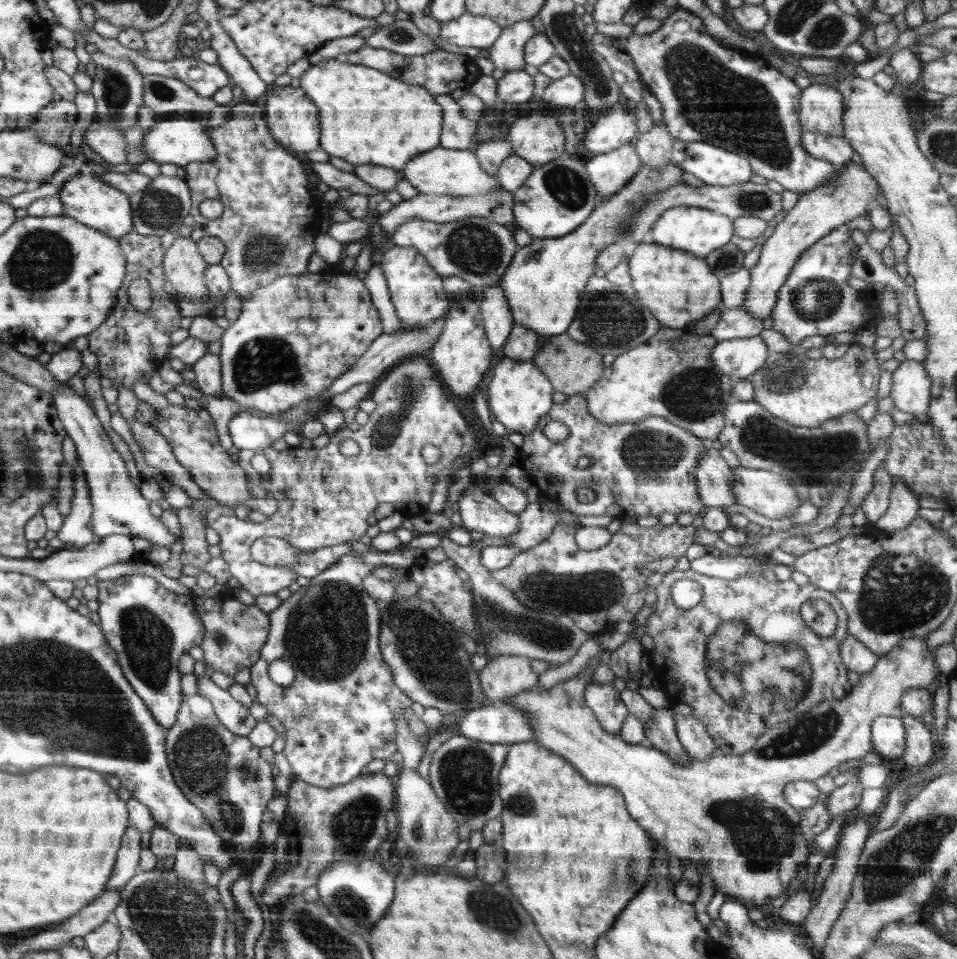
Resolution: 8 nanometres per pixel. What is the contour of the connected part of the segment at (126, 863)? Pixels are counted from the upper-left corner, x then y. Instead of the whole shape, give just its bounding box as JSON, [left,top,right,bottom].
[105,828,142,892]

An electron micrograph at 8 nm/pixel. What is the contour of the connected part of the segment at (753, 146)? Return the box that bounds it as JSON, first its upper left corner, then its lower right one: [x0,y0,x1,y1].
[625,8,840,195]

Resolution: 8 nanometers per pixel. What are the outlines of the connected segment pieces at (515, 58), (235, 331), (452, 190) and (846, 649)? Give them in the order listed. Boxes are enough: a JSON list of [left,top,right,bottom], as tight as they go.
[[488,19,536,73],[220,271,383,414],[402,146,502,197],[840,635,879,675]]

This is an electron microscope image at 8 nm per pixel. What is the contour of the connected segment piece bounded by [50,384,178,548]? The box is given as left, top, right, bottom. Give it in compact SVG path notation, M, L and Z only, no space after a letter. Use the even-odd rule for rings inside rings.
M67 384L50 395L55 398L59 420L67 430L67 435L74 441L76 454L80 456L80 465L86 475L92 501L92 518L90 518L92 532L99 537L110 537L114 534L140 536L156 547L170 548L178 538L170 534L164 522L150 512L149 500L142 497L139 487L130 480L122 457L114 449L112 441L106 435L91 406L85 402L80 393Z

